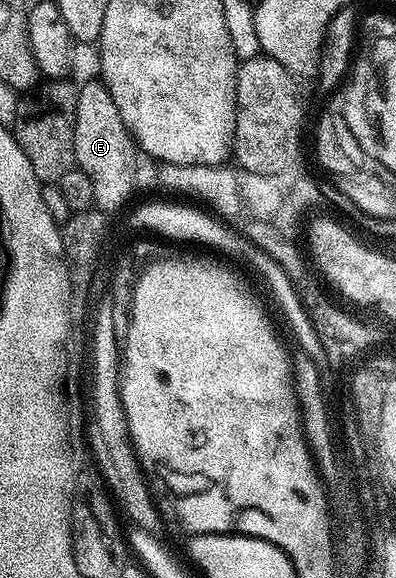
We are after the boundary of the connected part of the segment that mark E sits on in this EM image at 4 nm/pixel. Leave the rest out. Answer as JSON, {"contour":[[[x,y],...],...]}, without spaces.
{"contour":[[[102,80],[88,82],[84,87],[81,85],[77,89],[77,112],[73,132],[75,165],[82,172],[86,172],[86,176],[90,176],[90,185],[94,188],[95,209],[105,212],[120,209],[123,211],[129,205],[128,197],[131,196],[132,189],[136,186],[136,154],[138,155],[138,147],[136,139],[132,137],[131,132],[126,128],[122,115],[118,113],[118,108],[114,108],[114,96],[110,96],[110,92]]]}

